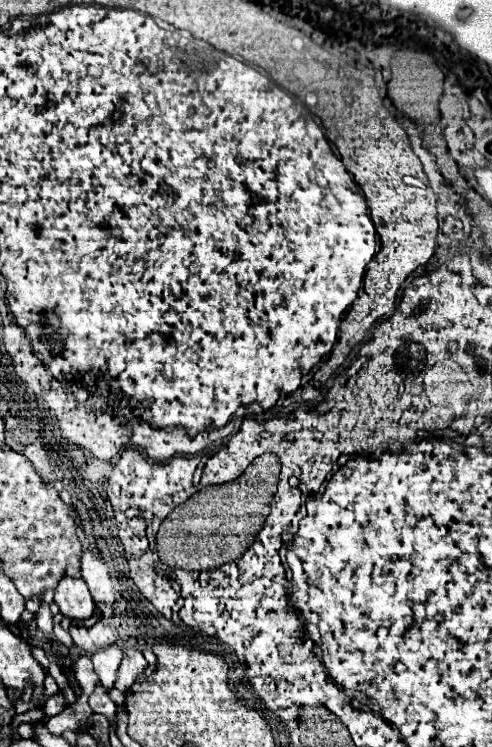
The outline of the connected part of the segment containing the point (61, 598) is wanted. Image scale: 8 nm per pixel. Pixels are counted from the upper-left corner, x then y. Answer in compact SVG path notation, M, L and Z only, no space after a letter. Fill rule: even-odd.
M63 576L55 588L55 604L59 606L61 614L71 620L87 620L95 608L87 584L73 576Z

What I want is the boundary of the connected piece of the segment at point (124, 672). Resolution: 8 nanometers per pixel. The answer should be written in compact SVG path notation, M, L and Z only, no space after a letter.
M125 650L127 656L121 660L119 672L117 672L117 682L115 688L121 692L127 692L127 688L131 688L131 684L145 676L145 668L147 668L147 660L143 658L143 654L139 650Z

